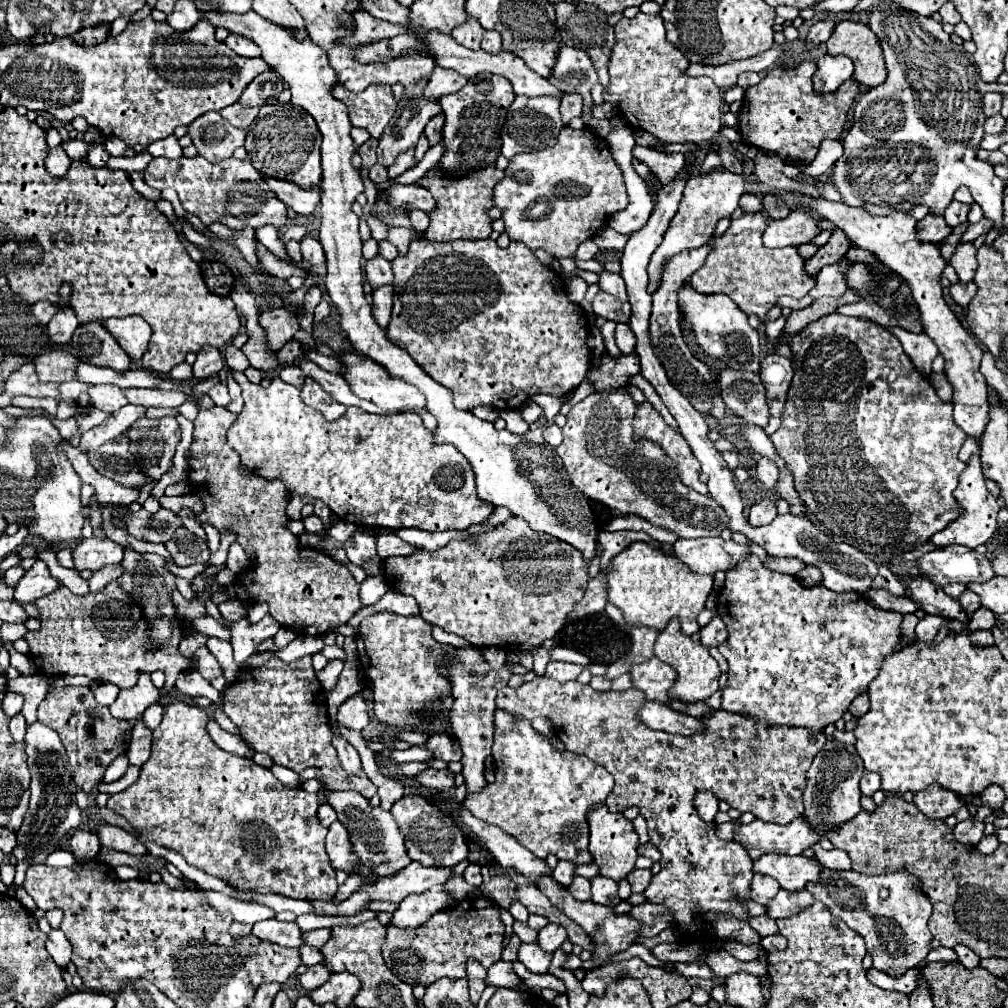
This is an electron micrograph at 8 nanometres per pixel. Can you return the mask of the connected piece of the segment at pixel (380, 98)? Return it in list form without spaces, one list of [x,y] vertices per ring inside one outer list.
[[[338,84],[334,88],[334,96],[346,104],[352,126],[366,128],[374,138],[380,138],[384,126],[390,122],[390,116],[394,116],[396,110],[392,90],[380,84],[370,86],[360,94],[348,92]]]

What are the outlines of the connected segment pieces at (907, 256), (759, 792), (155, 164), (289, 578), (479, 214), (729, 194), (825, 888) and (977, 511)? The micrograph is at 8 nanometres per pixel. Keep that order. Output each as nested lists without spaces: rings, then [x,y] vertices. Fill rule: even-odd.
[[[802,196],[800,208],[810,210],[812,214],[830,220],[834,226],[838,226],[852,244],[872,252],[882,260],[884,266],[900,274],[912,288],[914,302],[920,308],[920,322],[924,326],[924,332],[934,340],[938,346],[940,354],[946,360],[944,374],[948,382],[954,388],[954,422],[970,436],[976,440],[984,432],[984,426],[988,422],[988,384],[984,376],[980,374],[980,358],[982,350],[976,344],[976,340],[962,328],[962,324],[956,320],[952,310],[946,306],[942,298],[942,288],[940,288],[940,276],[946,266],[946,262],[940,256],[938,244],[930,242],[920,242],[916,238],[916,220],[910,214],[904,212],[892,212],[890,216],[870,216],[864,208],[854,208],[844,202],[830,202],[822,196]]]
[[[538,676],[538,678],[534,678],[532,682],[524,682],[524,684],[522,684],[520,688],[516,688],[516,690],[510,688],[510,686],[502,688],[502,690],[498,692],[498,696],[496,696],[496,706],[498,706],[500,710],[506,710],[506,712],[508,712],[512,718],[516,718],[516,720],[522,720],[522,718],[532,720],[532,718],[536,718],[536,716],[546,716],[546,718],[550,718],[550,722],[552,722],[552,726],[554,726],[554,732],[556,732],[556,736],[564,742],[566,750],[576,752],[576,754],[584,754],[584,756],[590,758],[592,762],[604,766],[604,768],[614,776],[616,784],[614,784],[612,794],[608,794],[608,798],[606,798],[606,806],[610,808],[610,812],[620,812],[620,810],[626,810],[628,806],[636,806],[636,808],[640,810],[640,814],[642,814],[642,816],[646,818],[646,822],[648,822],[648,836],[650,836],[650,842],[652,842],[652,844],[660,850],[660,854],[662,854],[662,858],[660,858],[662,870],[660,870],[658,874],[652,876],[648,888],[644,890],[646,902],[666,906],[666,908],[672,912],[676,926],[682,928],[682,930],[678,930],[680,934],[688,934],[686,926],[696,926],[696,928],[700,928],[700,930],[704,930],[704,928],[710,930],[714,918],[718,918],[718,916],[750,918],[750,914],[748,914],[748,910],[746,910],[746,902],[752,900],[752,898],[750,898],[750,884],[752,884],[752,876],[754,876],[754,874],[752,874],[752,858],[746,854],[744,847],[735,840],[733,840],[733,842],[718,840],[718,838],[714,836],[714,824],[708,824],[708,822],[700,820],[700,816],[698,816],[698,812],[696,812],[692,800],[694,800],[696,792],[700,792],[700,790],[710,790],[710,792],[712,792],[714,796],[718,796],[718,798],[730,796],[730,800],[736,800],[736,808],[738,808],[738,810],[740,810],[740,806],[742,806],[742,810],[764,810],[764,816],[768,816],[768,822],[788,824],[788,822],[792,822],[794,818],[798,818],[798,816],[802,814],[802,810],[804,810],[804,808],[802,808],[800,796],[802,796],[802,790],[804,790],[804,784],[806,784],[806,770],[810,768],[812,758],[816,756],[816,752],[820,752],[820,748],[824,748],[826,736],[824,736],[822,732],[808,732],[806,728],[796,728],[796,748],[794,748],[794,742],[790,742],[790,740],[782,744],[782,738],[778,740],[778,738],[768,738],[768,736],[766,736],[768,728],[776,728],[776,726],[766,726],[764,722],[758,722],[758,720],[754,720],[754,718],[746,718],[746,716],[740,716],[740,714],[732,714],[732,712],[726,712],[726,710],[714,710],[710,716],[702,716],[702,718],[700,718],[700,722],[704,724],[704,732],[702,732],[702,734],[698,734],[698,736],[674,736],[674,734],[666,734],[666,732],[660,732],[660,730],[652,730],[652,728],[644,726],[644,724],[638,720],[636,714],[638,714],[640,706],[644,704],[644,700],[646,700],[644,692],[634,690],[634,688],[624,690],[624,692],[614,692],[614,690],[608,690],[608,692],[596,692],[596,690],[592,690],[590,686],[584,686],[584,684],[576,682],[576,680],[560,684],[558,680],[550,680],[550,678],[544,678],[544,676],[540,678],[540,676]],[[752,730],[764,730],[762,764],[758,762],[758,742],[754,742],[754,746],[752,746],[752,734],[750,734]]]
[[[182,156],[180,160],[154,158],[144,172],[144,180],[148,186],[156,190],[174,188],[178,192],[182,208],[188,214],[198,216],[204,224],[222,222],[232,230],[258,230],[262,226],[282,228],[288,224],[286,204],[272,196],[272,188],[268,188],[266,178],[260,172],[256,172],[250,160],[228,158],[220,164],[214,164],[202,156]]]
[[[214,406],[208,410],[200,410],[198,418],[194,420],[194,442],[190,446],[190,468],[188,468],[188,484],[190,492],[194,492],[202,504],[204,510],[196,514],[198,524],[204,522],[212,524],[218,532],[234,532],[236,542],[244,548],[246,556],[250,558],[250,568],[242,574],[238,574],[238,584],[248,592],[248,600],[252,604],[268,604],[272,618],[284,626],[294,630],[296,634],[310,634],[310,636],[324,636],[326,632],[332,632],[340,624],[348,622],[358,610],[360,610],[360,584],[350,574],[348,566],[342,562],[330,558],[322,550],[316,548],[304,548],[298,542],[298,536],[288,530],[288,516],[286,506],[290,502],[290,494],[284,488],[284,484],[268,482],[262,476],[256,476],[248,472],[242,464],[236,452],[226,444],[226,432],[234,424],[238,414],[230,412],[224,406]]]
[[[488,166],[484,170],[474,172],[472,176],[466,176],[462,180],[446,180],[440,174],[440,168],[432,168],[426,172],[426,176],[418,182],[420,186],[428,188],[434,198],[438,208],[434,212],[430,212],[430,226],[424,232],[424,238],[432,240],[432,242],[448,242],[448,240],[480,240],[480,238],[488,238],[492,232],[492,218],[486,214],[488,208],[492,208],[492,188],[496,182],[500,182],[504,178],[504,172],[498,170],[496,166]]]
[[[716,170],[716,172],[710,172],[710,174],[700,174],[700,176],[694,176],[686,182],[684,198],[680,202],[680,208],[678,208],[676,216],[672,218],[672,224],[668,226],[668,232],[664,234],[662,244],[652,254],[652,260],[650,260],[650,266],[648,266],[648,272],[650,272],[648,292],[650,294],[656,292],[658,286],[660,286],[660,278],[662,278],[662,272],[664,272],[660,266],[664,266],[664,260],[668,260],[674,254],[680,254],[684,250],[704,246],[712,238],[718,220],[730,218],[730,214],[738,208],[738,200],[744,194],[744,184],[746,184],[746,174],[744,172],[734,174],[734,172],[728,172],[728,170]]]
[[[822,866],[820,880],[816,884],[806,884],[806,890],[812,892],[816,900],[824,902],[834,916],[848,924],[848,928],[858,930],[858,934],[866,940],[866,948],[874,958],[876,970],[886,972],[888,976],[902,976],[908,968],[918,966],[928,956],[932,940],[928,918],[932,902],[924,896],[924,892],[920,892],[916,876],[908,872],[868,876],[852,870],[832,870]],[[882,888],[890,890],[886,900],[878,894]]]
[[[972,456],[972,460],[968,462],[966,470],[960,474],[960,488],[956,488],[954,498],[958,500],[958,504],[964,508],[964,514],[958,516],[954,522],[950,522],[942,532],[936,532],[932,536],[932,542],[936,546],[948,546],[948,544],[964,544],[968,548],[976,548],[980,544],[986,544],[992,534],[996,532],[996,516],[998,516],[998,504],[996,498],[986,490],[984,486],[984,474],[980,468],[980,458]]]

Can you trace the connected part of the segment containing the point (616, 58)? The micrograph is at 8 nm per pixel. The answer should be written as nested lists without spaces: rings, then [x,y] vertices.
[[[638,12],[636,18],[622,18],[616,26],[616,44],[610,54],[610,86],[604,88],[604,102],[618,104],[618,112],[630,128],[648,130],[664,142],[702,142],[710,140],[722,128],[724,100],[722,90],[710,78],[690,78],[684,74],[688,60],[666,40],[666,30],[660,16]]]

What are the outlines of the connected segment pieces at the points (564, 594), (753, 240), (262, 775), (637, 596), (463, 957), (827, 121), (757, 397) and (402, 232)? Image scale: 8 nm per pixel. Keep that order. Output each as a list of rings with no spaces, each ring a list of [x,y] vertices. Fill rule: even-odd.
[[[510,516],[504,524],[480,532],[474,538],[452,540],[434,552],[416,550],[412,556],[386,558],[382,568],[392,590],[416,598],[420,616],[426,622],[454,632],[478,648],[496,646],[512,654],[532,652],[546,638],[554,638],[570,618],[572,608],[582,600],[590,578],[588,562],[584,562],[578,550],[554,536],[534,532],[528,522],[518,516]]]
[[[744,214],[738,220],[732,220],[730,228],[722,238],[710,240],[714,246],[708,254],[704,266],[696,270],[690,278],[690,284],[698,292],[722,292],[728,294],[744,314],[756,314],[760,320],[776,304],[778,296],[802,298],[814,288],[814,278],[804,272],[804,260],[798,256],[796,246],[770,250],[762,244],[762,234],[766,230],[766,218],[762,214]]]
[[[176,698],[174,702],[170,702],[166,706],[166,710],[164,710],[160,726],[152,732],[152,752],[150,752],[150,758],[140,768],[138,780],[132,786],[128,786],[124,792],[118,792],[118,794],[110,796],[108,808],[112,812],[116,812],[118,816],[126,818],[140,838],[182,854],[190,866],[200,868],[206,874],[212,874],[212,876],[224,880],[226,884],[230,884],[232,888],[236,888],[240,892],[274,892],[274,894],[282,894],[282,896],[288,896],[288,898],[302,898],[302,900],[330,900],[330,898],[334,898],[334,894],[338,890],[336,870],[330,866],[328,854],[324,850],[326,828],[316,818],[316,810],[320,806],[320,798],[316,794],[308,794],[302,788],[286,788],[268,768],[258,766],[250,758],[242,758],[242,756],[236,756],[236,754],[230,754],[230,752],[218,748],[214,744],[214,740],[210,738],[208,730],[206,730],[208,720],[210,718],[208,718],[206,710],[196,706],[196,704],[190,704],[190,702],[182,700],[182,698]]]
[[[632,542],[614,558],[608,588],[608,602],[620,608],[628,626],[648,626],[660,632],[672,616],[678,616],[680,630],[690,636],[700,630],[696,616],[704,610],[706,596],[712,590],[712,576],[698,576],[670,554],[664,554],[646,542]]]
[[[488,898],[462,900],[456,906],[436,912],[426,924],[416,930],[400,930],[388,926],[382,956],[388,968],[406,984],[430,986],[438,978],[464,978],[466,960],[476,958],[484,968],[500,960],[504,938],[504,924],[500,920],[498,904]]]
[[[802,62],[794,70],[772,68],[760,84],[748,88],[738,112],[738,124],[744,142],[776,154],[784,162],[812,162],[824,138],[838,140],[846,124],[846,110],[850,110],[854,98],[858,96],[858,82],[846,80],[836,92],[820,96],[812,88],[814,72],[814,62]]]
[[[724,368],[718,378],[726,408],[744,418],[746,422],[764,428],[768,424],[770,412],[760,376],[754,372],[738,372],[732,368]]]
[[[386,224],[386,230],[388,230],[388,240],[398,248],[398,254],[400,256],[406,256],[408,246],[410,246],[410,240],[412,240],[412,234],[406,228],[388,226],[388,224]]]

